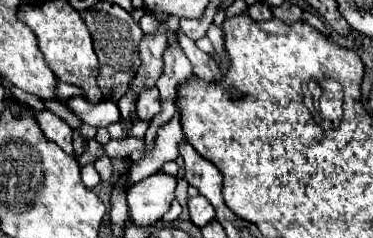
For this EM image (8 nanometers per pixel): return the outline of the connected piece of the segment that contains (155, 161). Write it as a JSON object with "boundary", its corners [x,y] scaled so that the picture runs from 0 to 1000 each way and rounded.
{"boundary":[[[469,483],[458,508],[448,508],[426,542],[416,618],[373,685],[357,685],[340,769],[357,777],[357,769],[410,735],[416,718],[426,718],[442,685],[469,676],[480,660],[480,601],[485,592],[491,592],[491,550],[485,550],[485,517],[480,517],[480,483]]]}

